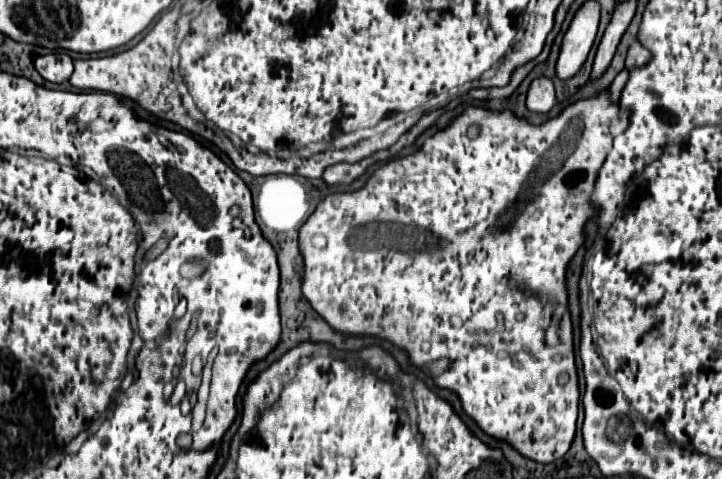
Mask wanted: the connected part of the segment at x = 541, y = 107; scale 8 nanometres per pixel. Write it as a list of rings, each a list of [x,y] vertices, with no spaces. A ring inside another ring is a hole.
[[[539,76],[531,82],[527,92],[527,108],[535,112],[549,112],[555,104],[555,88],[553,80],[547,76]]]

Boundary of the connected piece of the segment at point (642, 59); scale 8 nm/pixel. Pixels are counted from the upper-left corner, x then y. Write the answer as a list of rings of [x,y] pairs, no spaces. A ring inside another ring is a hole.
[[[635,40],[627,52],[627,62],[625,62],[627,70],[639,68],[639,64],[647,64],[647,60],[651,60],[651,52],[647,52],[647,48],[643,48],[643,44],[639,44],[639,40]]]

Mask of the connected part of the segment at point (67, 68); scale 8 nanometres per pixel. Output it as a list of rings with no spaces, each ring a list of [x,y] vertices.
[[[57,52],[57,54],[45,54],[45,56],[39,56],[35,60],[35,68],[37,72],[49,80],[49,82],[65,82],[69,80],[71,72],[73,72],[73,60],[69,54],[65,52]]]

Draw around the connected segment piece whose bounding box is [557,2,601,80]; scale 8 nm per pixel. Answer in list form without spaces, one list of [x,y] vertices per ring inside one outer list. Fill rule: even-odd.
[[[585,2],[577,10],[569,30],[563,36],[563,44],[561,44],[561,54],[557,62],[557,76],[561,80],[575,76],[579,68],[583,66],[593,46],[599,18],[601,18],[601,12],[599,12],[599,4],[595,2]]]

